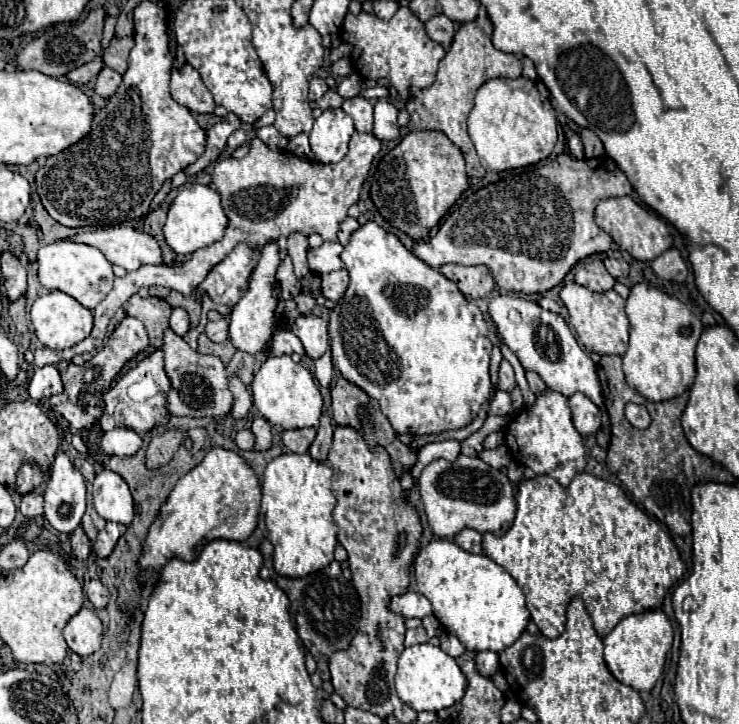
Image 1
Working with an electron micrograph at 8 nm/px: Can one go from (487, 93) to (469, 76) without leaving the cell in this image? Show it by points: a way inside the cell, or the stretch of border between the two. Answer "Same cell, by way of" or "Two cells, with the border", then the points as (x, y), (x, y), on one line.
Two cells, with the border (487, 171), (482, 166), (467, 131), (467, 119), (471, 109), (474, 107), (476, 92), (488, 80), (521, 77)

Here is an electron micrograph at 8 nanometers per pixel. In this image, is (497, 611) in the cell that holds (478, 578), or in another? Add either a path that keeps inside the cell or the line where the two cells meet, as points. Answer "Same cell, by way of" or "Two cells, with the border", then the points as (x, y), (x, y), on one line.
Same cell, by way of (491, 595)

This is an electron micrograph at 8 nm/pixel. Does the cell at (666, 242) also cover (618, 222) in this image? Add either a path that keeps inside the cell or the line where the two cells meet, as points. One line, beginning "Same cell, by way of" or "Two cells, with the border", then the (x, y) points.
Same cell, by way of (648, 245), (629, 229)

